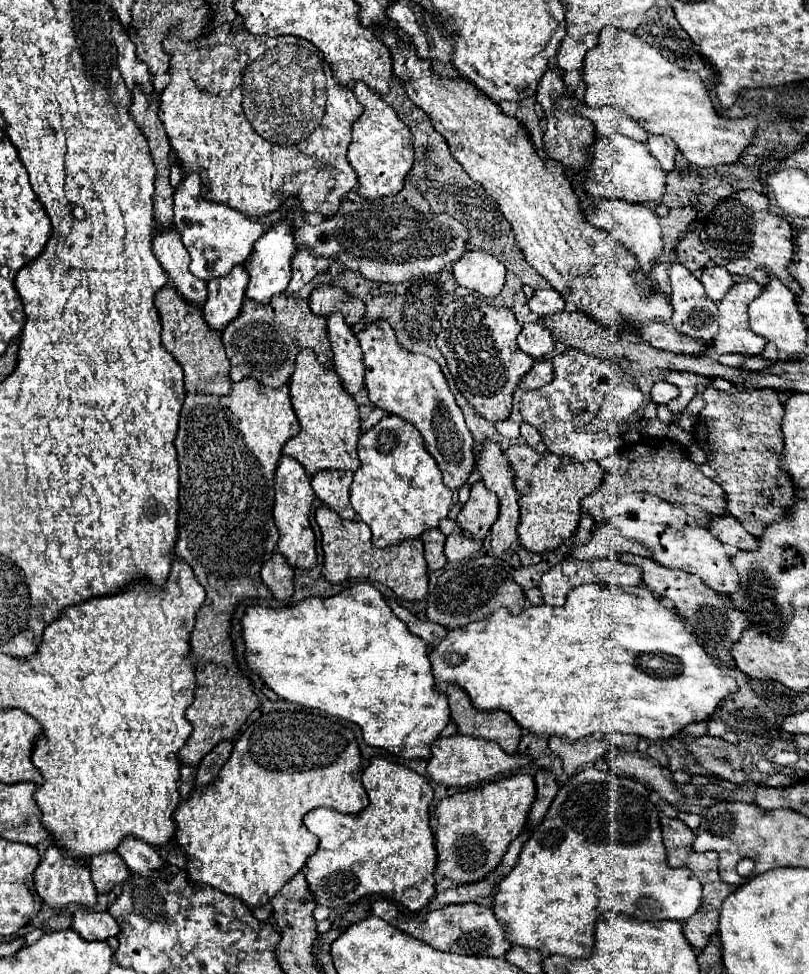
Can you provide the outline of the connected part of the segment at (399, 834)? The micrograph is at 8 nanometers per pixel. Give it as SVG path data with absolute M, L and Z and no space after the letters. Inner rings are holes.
M374 757L370 765L364 769L362 781L368 791L370 803L360 813L342 815L330 813L330 809L312 809L310 813L304 815L306 829L320 839L316 855L312 855L306 863L306 881L310 885L310 891L314 893L318 905L328 905L332 909L348 907L354 901L362 899L364 895L382 893L388 899L402 903L410 911L420 911L432 901L436 893L434 891L436 849L434 849L434 835L428 825L430 819L428 807L432 803L434 791L424 777L420 777L418 773L414 773L404 765L388 761L386 757Z

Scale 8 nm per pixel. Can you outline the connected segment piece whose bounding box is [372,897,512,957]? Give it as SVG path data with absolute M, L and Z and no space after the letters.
M382 897L372 903L372 915L388 921L396 929L416 937L418 941L432 945L438 951L448 951L448 953L458 953L458 955L502 957L512 947L512 943L506 939L506 931L502 923L496 921L494 909L478 905L478 903L444 905L440 909L428 911L426 915L410 915L410 913L402 913L392 901Z

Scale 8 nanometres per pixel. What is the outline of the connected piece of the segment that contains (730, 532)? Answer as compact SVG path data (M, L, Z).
M712 515L708 519L708 531L722 543L734 545L738 549L756 549L758 541L742 527L732 515Z

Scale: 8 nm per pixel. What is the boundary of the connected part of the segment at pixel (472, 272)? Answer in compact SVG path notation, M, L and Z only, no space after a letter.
M468 249L458 261L452 263L456 281L484 297L496 297L504 285L506 267L484 249Z

